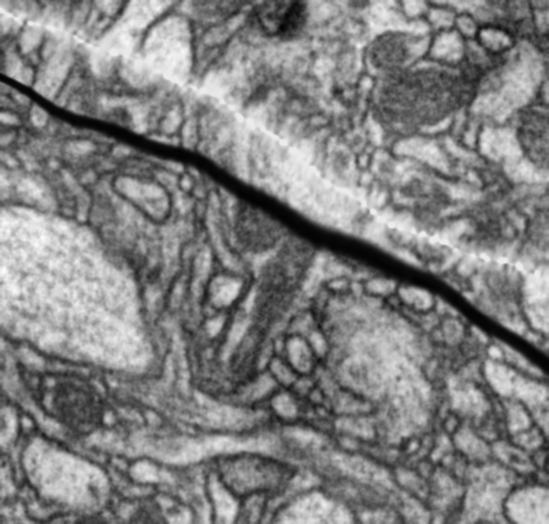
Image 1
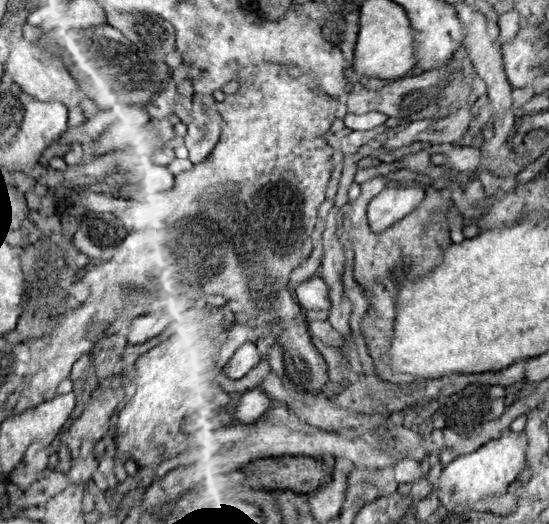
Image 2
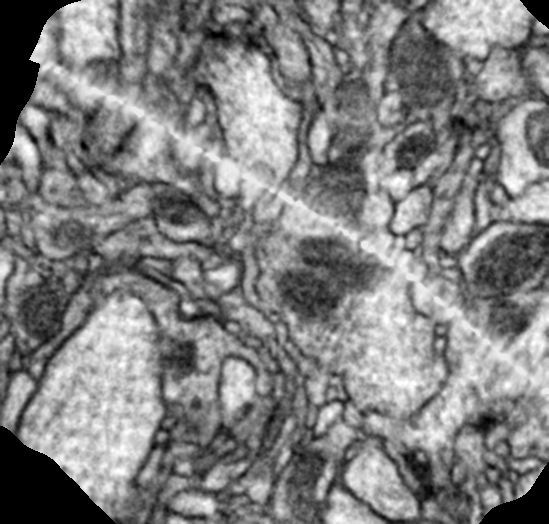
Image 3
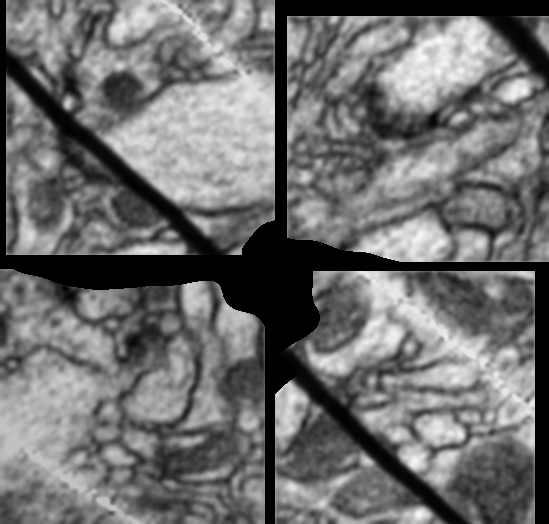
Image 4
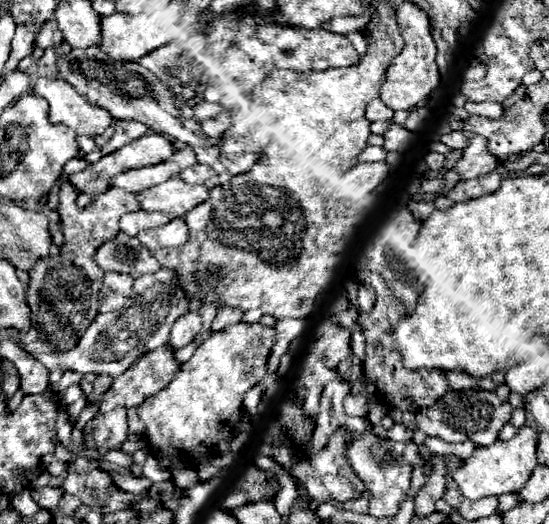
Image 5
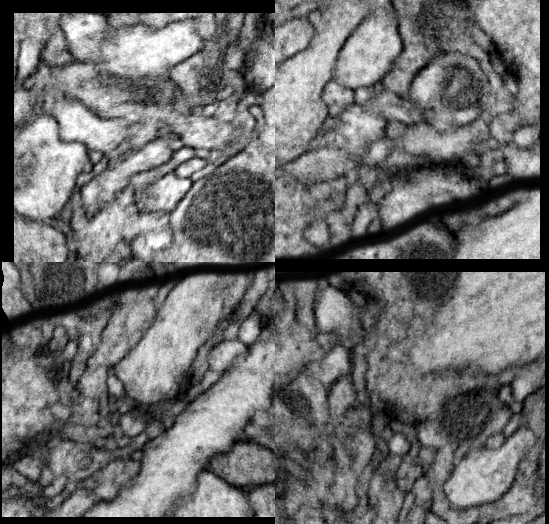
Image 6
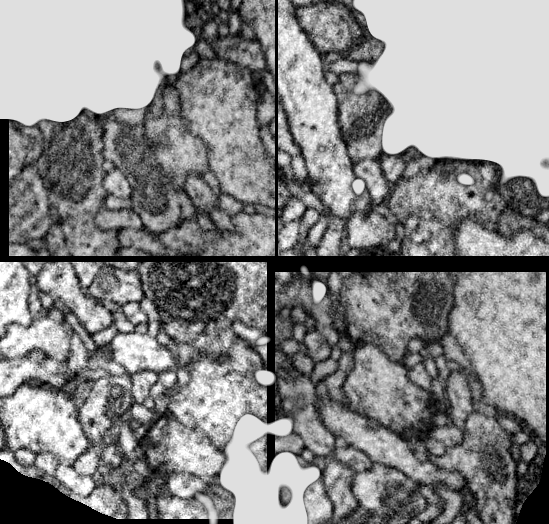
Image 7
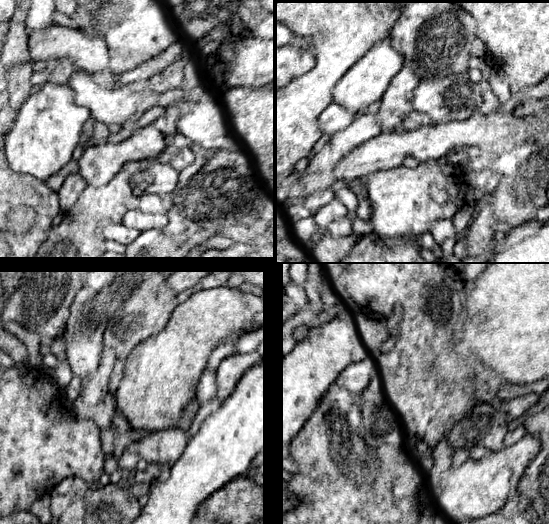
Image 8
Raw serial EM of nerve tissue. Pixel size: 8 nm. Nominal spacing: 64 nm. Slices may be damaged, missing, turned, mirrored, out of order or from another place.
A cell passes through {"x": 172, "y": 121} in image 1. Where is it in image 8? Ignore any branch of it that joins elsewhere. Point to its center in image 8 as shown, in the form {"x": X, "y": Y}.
{"x": 416, "y": 120}

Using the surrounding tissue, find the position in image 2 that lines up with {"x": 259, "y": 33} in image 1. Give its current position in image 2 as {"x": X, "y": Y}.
{"x": 287, "y": 22}

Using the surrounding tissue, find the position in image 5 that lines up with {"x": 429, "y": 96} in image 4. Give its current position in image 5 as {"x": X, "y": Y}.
{"x": 200, "y": 430}

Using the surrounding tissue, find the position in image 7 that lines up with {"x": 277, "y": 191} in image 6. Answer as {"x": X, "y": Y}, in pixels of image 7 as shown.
{"x": 251, "y": 315}

